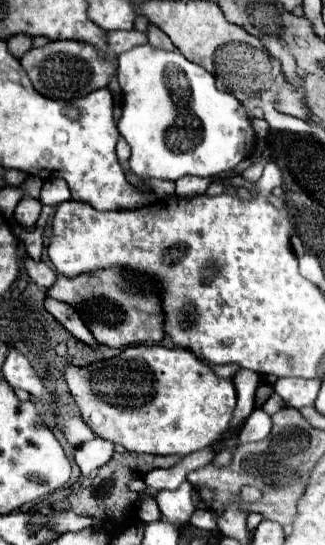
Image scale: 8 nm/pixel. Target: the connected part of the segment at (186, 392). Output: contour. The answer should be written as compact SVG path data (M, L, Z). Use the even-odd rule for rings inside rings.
M160 344L154 346L134 346L126 348L118 358L94 362L86 368L68 366L66 384L80 406L84 422L92 432L114 444L122 444L130 452L138 454L178 454L186 456L190 452L202 450L212 444L232 420L236 408L236 388L232 380L218 378L210 366L198 360L190 350L184 348L166 348Z

